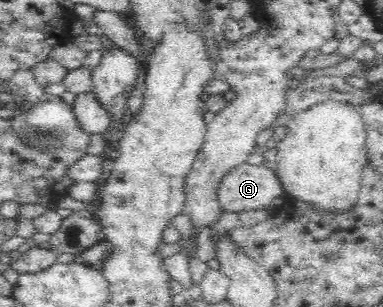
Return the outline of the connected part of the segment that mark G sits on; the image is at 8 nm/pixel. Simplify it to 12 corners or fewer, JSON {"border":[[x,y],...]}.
{"border":[[243,163],[217,191],[228,214],[285,196],[273,166]]}

